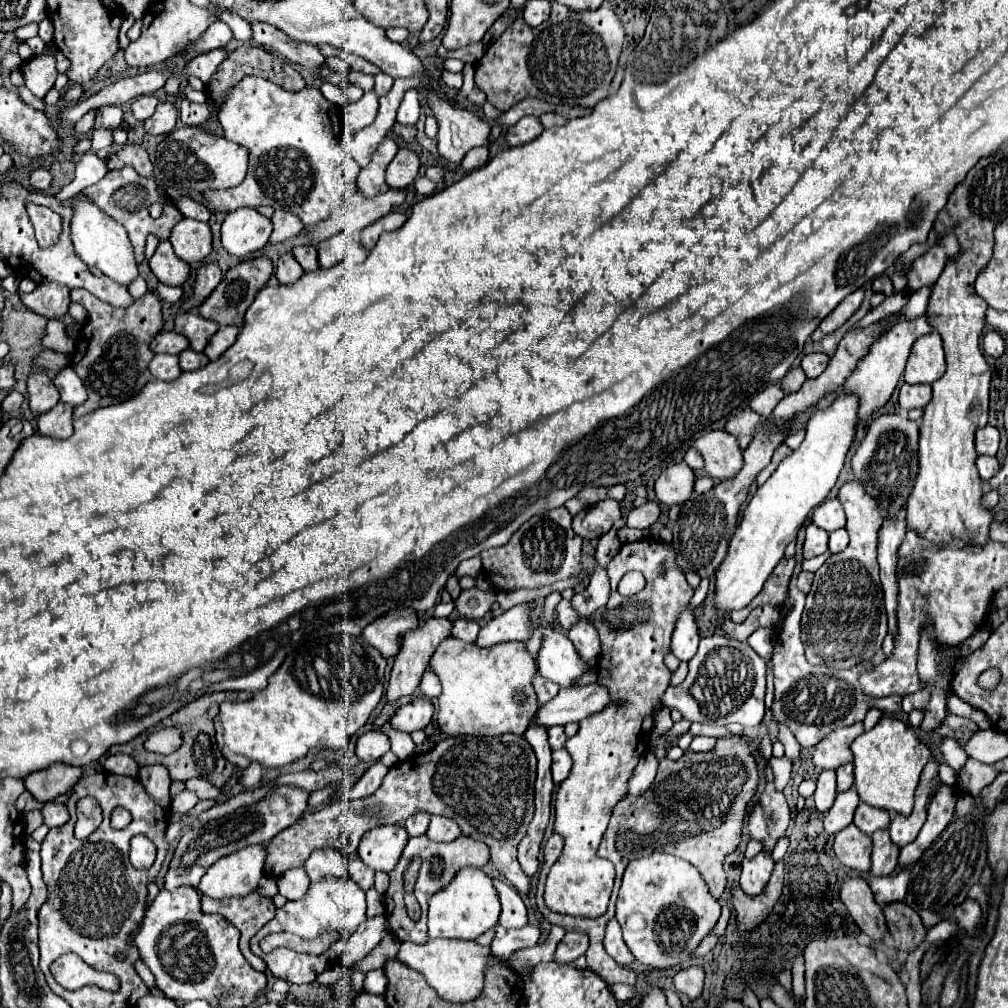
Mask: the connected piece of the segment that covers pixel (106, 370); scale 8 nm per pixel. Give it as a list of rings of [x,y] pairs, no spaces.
[[[71,290],[71,300],[83,304],[87,310],[87,322],[79,330],[75,352],[71,356],[71,368],[87,386],[85,404],[79,404],[73,412],[73,418],[81,418],[97,408],[133,398],[151,380],[149,370],[145,370],[145,360],[151,362],[153,358],[149,342],[163,328],[163,318],[159,298],[153,292],[147,292],[125,310],[111,308],[107,302],[101,302],[87,290]]]

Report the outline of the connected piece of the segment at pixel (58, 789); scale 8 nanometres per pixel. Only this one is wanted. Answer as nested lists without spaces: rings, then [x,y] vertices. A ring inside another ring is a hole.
[[[53,764],[51,768],[27,776],[25,790],[37,802],[51,802],[59,794],[71,790],[79,778],[81,778],[81,768],[67,768],[63,764]]]

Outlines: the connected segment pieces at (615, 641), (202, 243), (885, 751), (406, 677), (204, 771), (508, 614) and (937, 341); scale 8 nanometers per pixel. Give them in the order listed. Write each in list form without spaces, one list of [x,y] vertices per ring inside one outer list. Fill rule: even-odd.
[[[643,538],[637,542],[627,542],[619,548],[619,552],[607,564],[607,574],[611,580],[611,596],[605,608],[599,608],[589,622],[597,628],[601,638],[601,658],[599,658],[599,678],[597,684],[605,686],[611,696],[611,704],[607,704],[601,712],[595,712],[579,722],[579,732],[567,740],[565,750],[573,758],[573,768],[569,776],[557,788],[555,800],[555,832],[565,836],[565,846],[559,860],[553,864],[547,886],[545,886],[545,904],[561,914],[581,916],[581,918],[597,918],[607,910],[607,902],[611,896],[615,868],[609,860],[597,856],[601,836],[609,824],[609,816],[613,806],[627,794],[627,780],[639,762],[639,756],[649,750],[649,742],[639,740],[641,736],[649,736],[653,728],[653,716],[661,710],[661,696],[669,686],[671,672],[663,664],[663,656],[671,644],[671,632],[675,628],[675,612],[689,604],[693,596],[693,588],[685,580],[685,572],[677,566],[673,544],[659,542],[655,538]],[[629,570],[643,572],[647,584],[635,596],[621,596],[617,592],[617,584]],[[619,700],[627,700],[625,706],[619,706]]]
[[[183,218],[171,230],[171,244],[175,248],[175,254],[187,264],[203,262],[213,250],[211,228],[207,222]]]
[[[881,716],[873,730],[863,732],[851,744],[853,766],[855,766],[855,790],[859,798],[869,804],[897,814],[911,814],[913,810],[913,794],[919,782],[919,774],[929,760],[933,760],[933,752],[927,744],[907,726],[905,722]]]
[[[429,618],[423,626],[417,626],[403,636],[401,650],[393,662],[387,700],[411,696],[417,690],[433,652],[437,650],[439,642],[449,636],[449,632],[451,632],[449,618],[447,622],[431,622]]]
[[[213,692],[213,694],[205,694],[189,704],[185,704],[183,708],[179,708],[175,713],[162,720],[162,725],[165,726],[181,726],[183,728],[183,744],[177,752],[169,754],[169,756],[155,756],[151,752],[147,752],[143,748],[143,740],[145,740],[145,734],[133,738],[131,742],[119,746],[119,752],[125,752],[129,756],[133,756],[137,760],[139,766],[145,766],[145,764],[165,764],[169,768],[169,774],[173,780],[189,780],[189,778],[207,778],[213,786],[217,788],[223,788],[233,774],[237,774],[237,766],[231,764],[229,760],[223,758],[217,742],[215,742],[215,730],[213,730],[213,718],[217,716],[217,710],[219,710],[219,704],[225,700],[225,692]]]
[[[519,604],[511,610],[505,610],[501,616],[489,620],[475,644],[479,648],[485,648],[485,646],[493,646],[493,644],[499,644],[499,642],[507,642],[507,640],[527,640],[529,638],[529,632],[527,632],[527,604]]]
[[[933,330],[927,336],[921,336],[913,344],[913,352],[909,354],[903,378],[907,384],[933,384],[933,382],[915,382],[915,380],[939,380],[943,372],[945,372],[943,342],[939,332]]]

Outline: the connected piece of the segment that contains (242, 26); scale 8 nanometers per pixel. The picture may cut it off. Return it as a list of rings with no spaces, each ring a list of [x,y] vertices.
[[[217,12],[219,16],[217,16],[217,20],[221,20],[221,22],[227,22],[227,26],[233,30],[233,38],[235,40],[249,40],[249,36],[251,36],[251,26],[241,18],[241,16],[237,16],[237,14],[231,14],[231,12]]]

